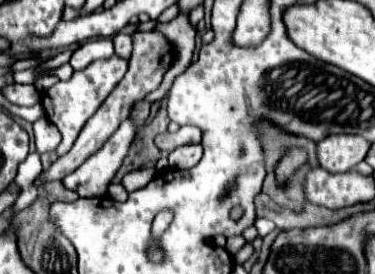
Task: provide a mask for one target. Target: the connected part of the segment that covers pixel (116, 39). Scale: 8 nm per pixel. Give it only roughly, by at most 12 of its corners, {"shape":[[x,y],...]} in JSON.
{"shape":[[113,35],[113,47],[119,57],[131,57],[131,37]]}

